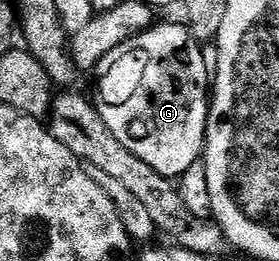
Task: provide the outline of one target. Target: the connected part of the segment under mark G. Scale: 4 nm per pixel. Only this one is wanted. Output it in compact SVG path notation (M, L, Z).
M157 22L140 35L134 35L124 44L108 53L99 63L104 76L96 87L94 102L102 121L110 133L134 153L142 157L150 169L169 177L179 177L195 163L201 162L204 153L204 134L208 128L210 102L210 63L204 60L201 44L197 43L183 22Z

